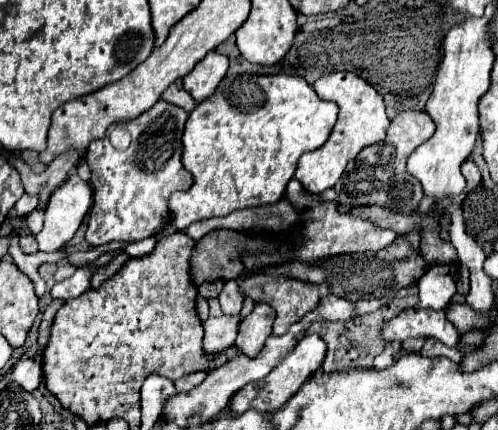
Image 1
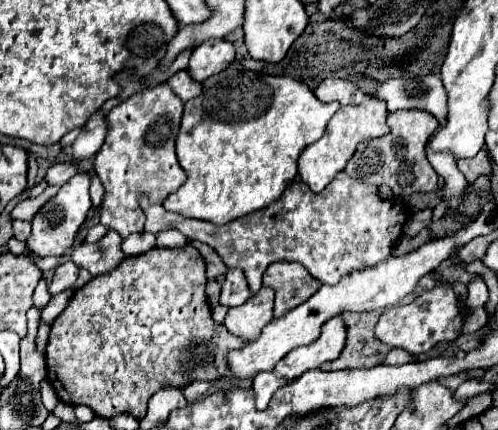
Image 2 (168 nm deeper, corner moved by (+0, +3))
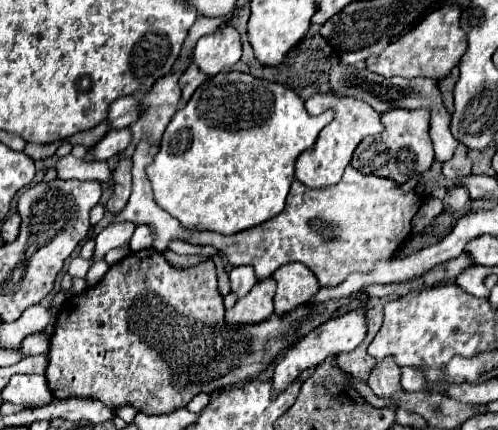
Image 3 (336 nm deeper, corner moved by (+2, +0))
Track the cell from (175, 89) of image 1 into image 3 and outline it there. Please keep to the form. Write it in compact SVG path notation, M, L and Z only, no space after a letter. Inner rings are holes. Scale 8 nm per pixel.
M191 62L189 66L187 66L187 70L181 74L181 78L179 78L179 86L181 86L181 100L183 102L187 102L191 96L193 96L193 92L203 84L207 80L207 76L205 74L201 74L199 70L197 70L197 66Z

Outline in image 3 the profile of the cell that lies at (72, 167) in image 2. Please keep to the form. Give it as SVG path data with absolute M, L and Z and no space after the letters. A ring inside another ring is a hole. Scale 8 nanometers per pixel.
M129 128L125 130L111 130L105 134L95 146L91 146L85 154L85 162L99 162L99 160L109 160L117 152L125 150L125 144L129 144Z

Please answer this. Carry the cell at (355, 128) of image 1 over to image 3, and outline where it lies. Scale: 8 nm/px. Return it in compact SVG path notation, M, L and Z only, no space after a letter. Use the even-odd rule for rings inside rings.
M333 92L313 94L309 100L305 100L305 108L311 114L321 114L329 108L335 110L335 118L321 130L315 146L301 152L301 156L295 162L295 178L299 182L303 182L307 188L327 188L327 186L333 186L341 180L343 170L349 166L353 150L357 148L357 144L369 134L381 134L383 132L381 116L369 104L365 104L357 98L337 96Z

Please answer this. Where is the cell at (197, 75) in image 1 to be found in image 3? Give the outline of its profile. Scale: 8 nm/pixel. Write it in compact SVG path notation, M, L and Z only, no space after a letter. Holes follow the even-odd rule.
M229 24L221 26L217 32L203 36L197 40L193 48L193 62L197 68L207 74L215 76L221 70L233 66L241 58L241 40L235 28Z

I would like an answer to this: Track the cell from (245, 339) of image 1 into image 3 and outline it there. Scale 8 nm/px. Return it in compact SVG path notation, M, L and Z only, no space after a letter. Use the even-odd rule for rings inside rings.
M273 278L257 282L245 298L237 300L235 306L225 312L225 322L259 324L259 322L267 320L273 314L273 296L275 296Z

